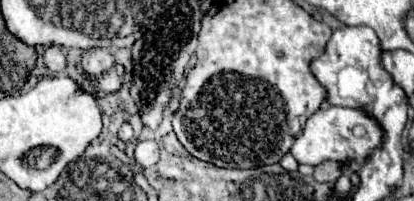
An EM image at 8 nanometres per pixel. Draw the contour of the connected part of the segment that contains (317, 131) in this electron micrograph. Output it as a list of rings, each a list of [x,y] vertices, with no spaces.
[[[323,102],[323,106],[307,120],[301,136],[295,138],[291,154],[297,162],[311,166],[327,160],[347,164],[349,160],[369,160],[369,152],[373,152],[373,148],[381,148],[381,124],[377,124],[373,116],[361,112],[361,108],[341,108]]]

